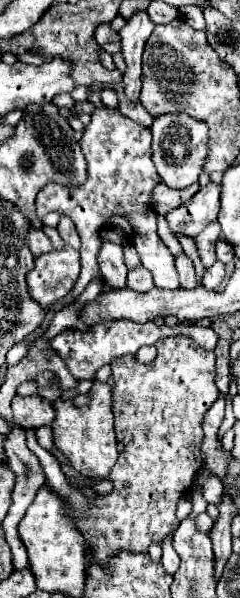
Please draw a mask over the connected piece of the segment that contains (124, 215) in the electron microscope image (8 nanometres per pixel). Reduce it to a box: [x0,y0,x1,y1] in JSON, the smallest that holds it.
[36,88,180,290]

